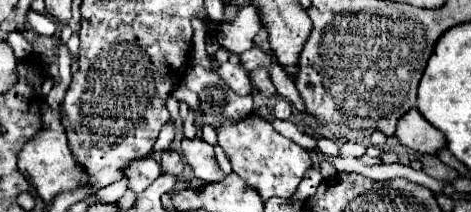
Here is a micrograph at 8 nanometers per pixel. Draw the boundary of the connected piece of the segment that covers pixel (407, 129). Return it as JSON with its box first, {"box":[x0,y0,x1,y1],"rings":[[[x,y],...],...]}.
{"box":[396,109,446,155],"rings":[[[412,109],[410,113],[406,113],[396,127],[396,137],[398,141],[412,149],[414,153],[428,153],[428,155],[436,155],[440,149],[446,147],[446,137],[444,133],[440,133],[436,127],[432,127],[418,109]]]}

